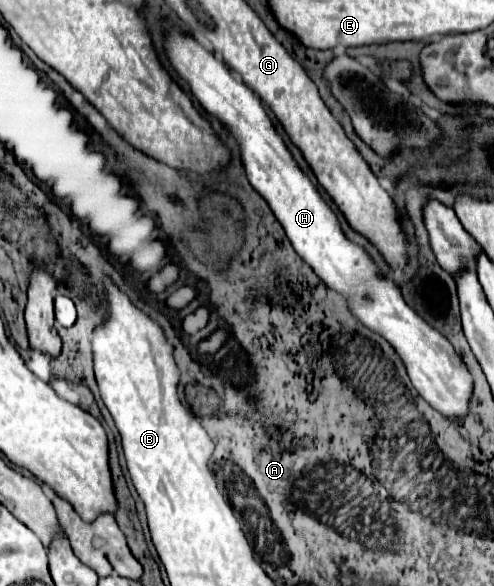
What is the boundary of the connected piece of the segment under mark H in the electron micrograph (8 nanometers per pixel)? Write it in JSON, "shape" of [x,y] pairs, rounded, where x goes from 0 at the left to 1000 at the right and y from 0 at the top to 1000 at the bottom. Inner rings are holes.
{"shape":[[[340,41],[336,89],[360,126],[381,137],[385,154],[409,184],[433,195],[482,235],[502,307],[575,386],[595,427],[636,457],[664,491],[704,509],[713,532],[733,546],[733,553],[777,573],[802,594],[822,621],[834,659],[879,700],[923,717],[947,706],[960,652],[943,621],[919,601],[915,587],[814,512],[810,495],[781,474],[765,471],[749,437],[696,403],[680,365],[648,338],[640,317],[603,287],[571,235],[555,222],[526,167],[494,140],[478,140],[445,99],[348,41]]]}

